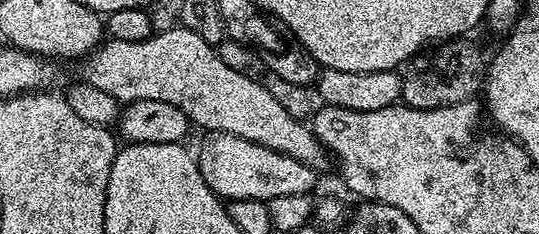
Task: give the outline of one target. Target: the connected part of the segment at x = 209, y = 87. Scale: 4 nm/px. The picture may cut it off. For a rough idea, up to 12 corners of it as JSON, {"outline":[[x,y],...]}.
{"outline":[[198,33],[109,38],[83,82],[323,173],[329,152]]}

